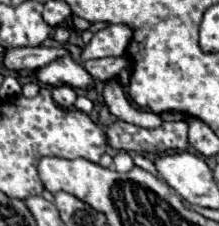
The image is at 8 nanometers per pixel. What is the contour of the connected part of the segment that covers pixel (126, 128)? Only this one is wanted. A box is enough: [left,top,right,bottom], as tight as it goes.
[105,122,187,154]

